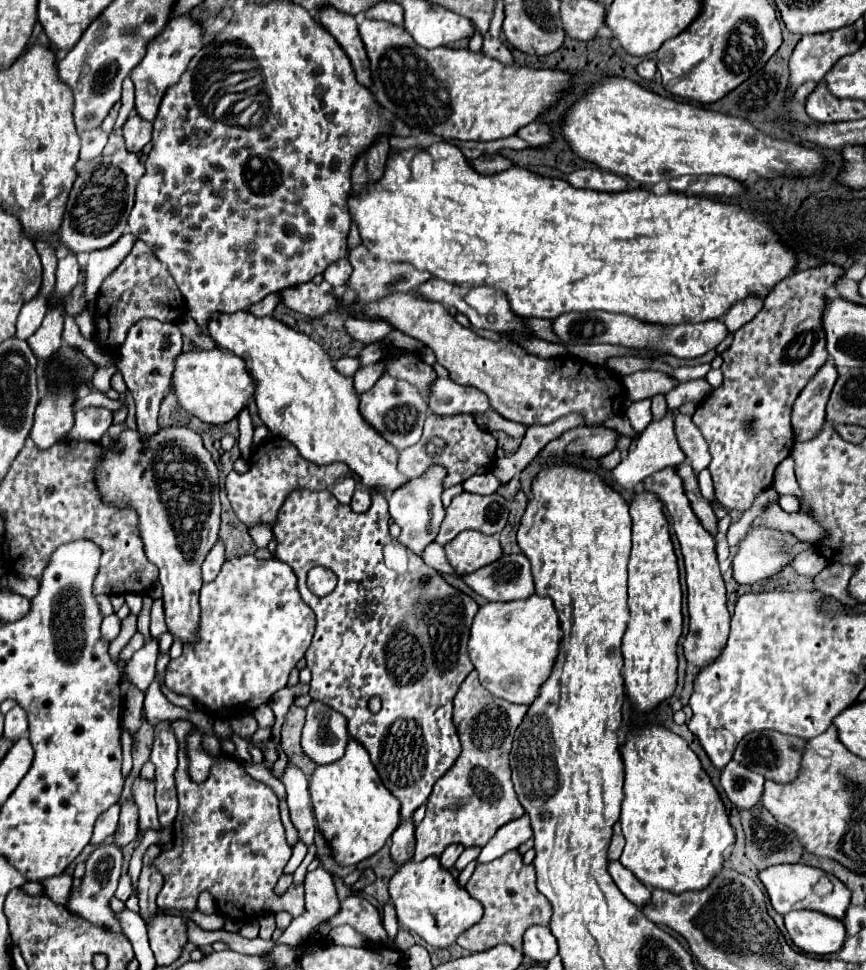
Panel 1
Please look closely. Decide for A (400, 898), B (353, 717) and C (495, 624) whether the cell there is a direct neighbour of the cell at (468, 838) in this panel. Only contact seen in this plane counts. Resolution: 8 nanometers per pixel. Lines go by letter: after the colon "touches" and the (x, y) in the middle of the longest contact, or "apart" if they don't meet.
A: touches (425, 859)
B: touches (457, 736)
C: touches (495, 695)

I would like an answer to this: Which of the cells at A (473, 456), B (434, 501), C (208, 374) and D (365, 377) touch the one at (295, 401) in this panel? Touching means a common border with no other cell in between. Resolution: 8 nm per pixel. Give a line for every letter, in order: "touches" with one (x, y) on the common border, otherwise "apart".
A: touches (397, 469)
B: touches (398, 486)
C: touches (244, 363)
D: touches (353, 386)

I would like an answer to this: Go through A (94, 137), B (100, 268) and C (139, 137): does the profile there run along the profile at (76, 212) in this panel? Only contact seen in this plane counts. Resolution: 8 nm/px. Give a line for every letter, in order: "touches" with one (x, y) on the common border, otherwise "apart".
A: touches (100, 152)
B: touches (105, 247)
C: touches (126, 146)

